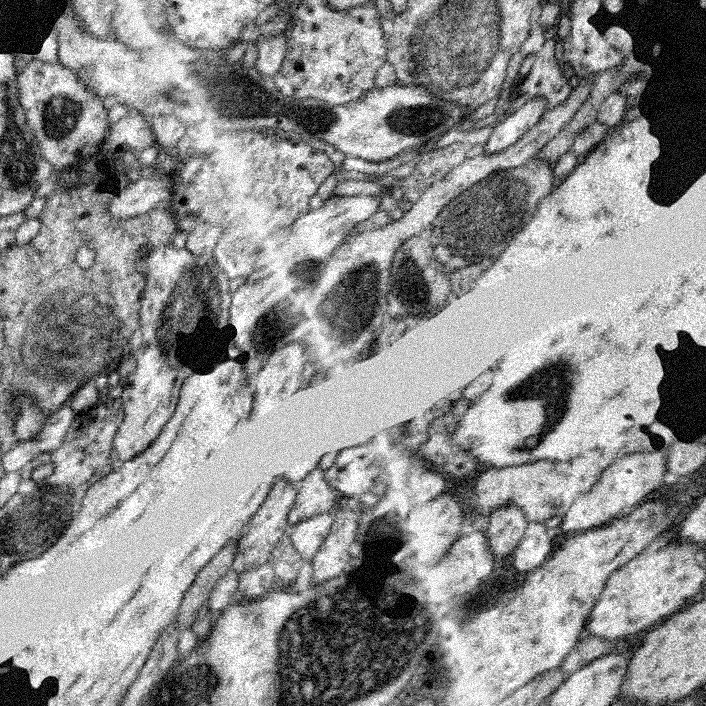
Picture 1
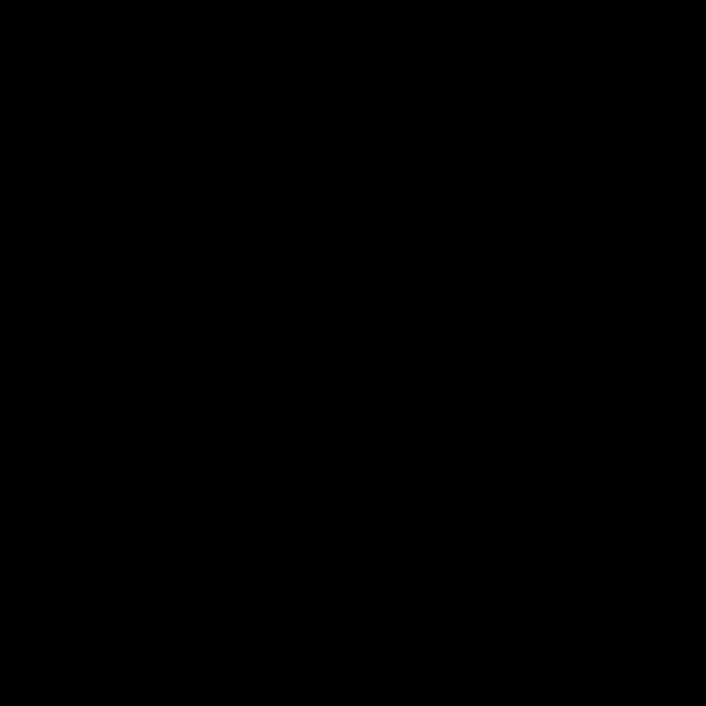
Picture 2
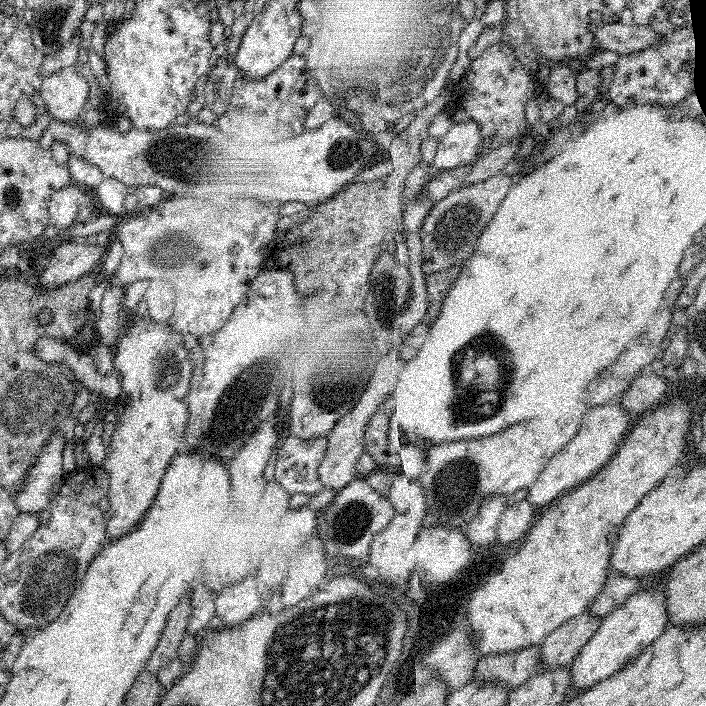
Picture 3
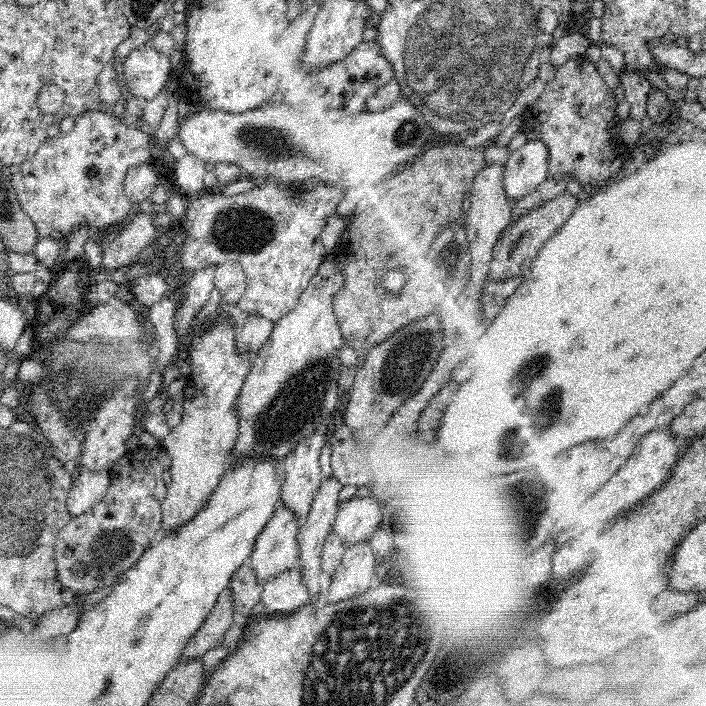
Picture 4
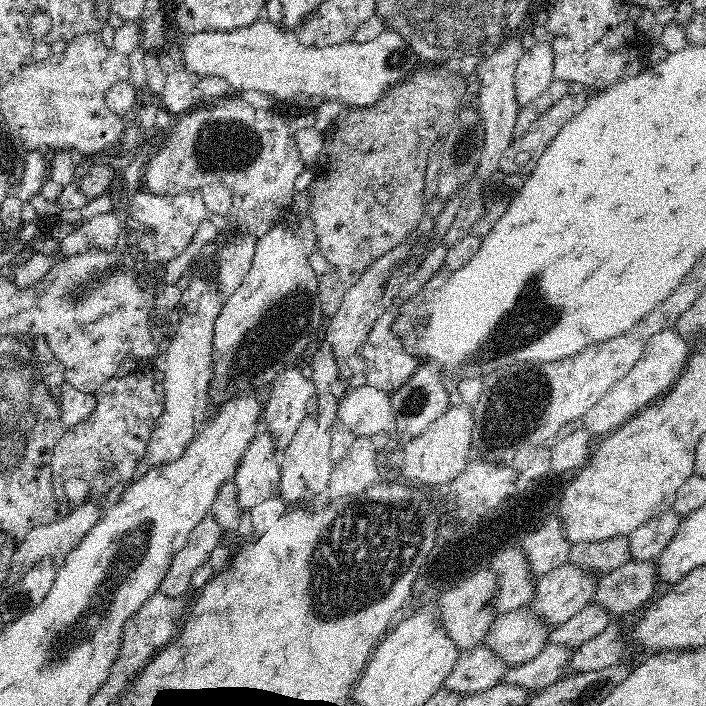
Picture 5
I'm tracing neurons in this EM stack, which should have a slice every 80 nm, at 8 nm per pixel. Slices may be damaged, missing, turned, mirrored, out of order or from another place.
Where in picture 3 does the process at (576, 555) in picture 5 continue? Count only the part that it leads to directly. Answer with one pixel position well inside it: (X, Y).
(512, 667)

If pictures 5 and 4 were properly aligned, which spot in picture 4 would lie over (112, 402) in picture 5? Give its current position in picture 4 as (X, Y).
(121, 483)

